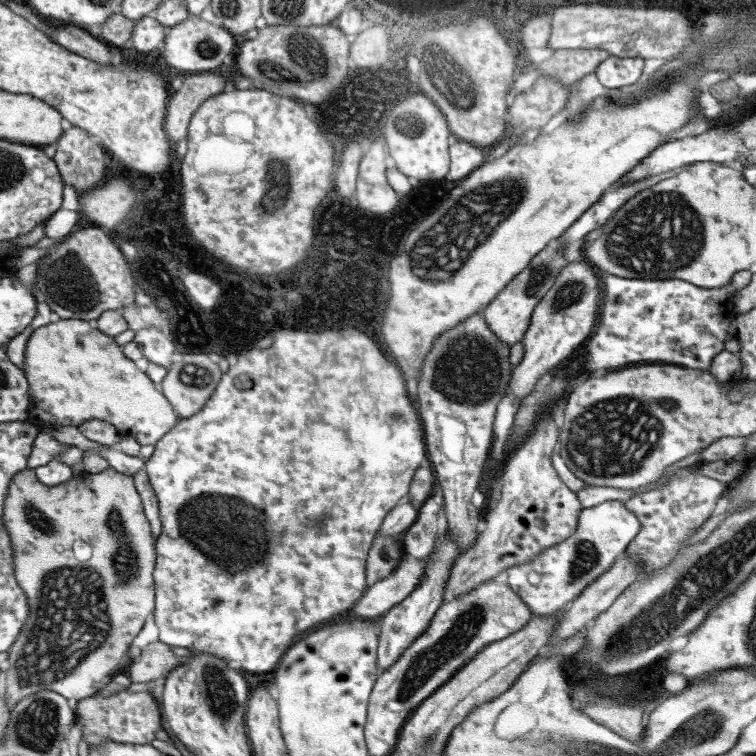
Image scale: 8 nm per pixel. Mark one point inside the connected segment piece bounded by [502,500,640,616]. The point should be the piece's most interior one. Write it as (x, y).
(553, 578)

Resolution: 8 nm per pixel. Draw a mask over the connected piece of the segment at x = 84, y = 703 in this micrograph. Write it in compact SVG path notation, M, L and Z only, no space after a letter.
M123 689L105 698L96 693L77 701L74 716L81 721L79 731L88 747L89 744L99 744L107 739L121 744L147 744L153 740L157 730L164 728L158 707L159 702L156 703L151 693Z

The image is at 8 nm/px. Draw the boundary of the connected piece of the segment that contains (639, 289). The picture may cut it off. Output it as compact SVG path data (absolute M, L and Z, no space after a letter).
M741 270L735 272L731 276L731 280L728 282L728 285L725 285L721 289L706 289L701 288L700 286L690 285L688 282L679 280L679 279L669 279L669 280L649 280L633 278L633 280L627 280L627 278L619 278L615 275L600 274L600 304L597 311L597 320L596 326L592 330L592 333L583 343L585 347L585 362L583 362L582 368L584 368L587 375L603 375L611 371L621 370L623 368L639 365L677 365L681 367L689 367L691 369L697 370L708 370L711 366L712 360L717 354L724 350L723 342L728 334L728 329L733 321L735 313L733 312L733 295L735 292L739 292L741 288L749 284L750 279L749 270Z

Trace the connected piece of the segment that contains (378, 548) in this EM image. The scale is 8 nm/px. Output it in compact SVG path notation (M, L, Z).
M377 532L366 556L364 577L367 586L389 576L402 556L397 537L383 536Z

